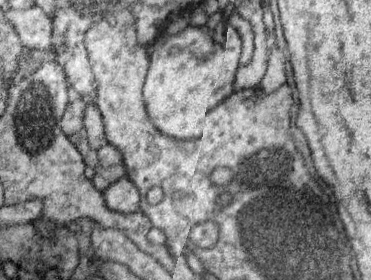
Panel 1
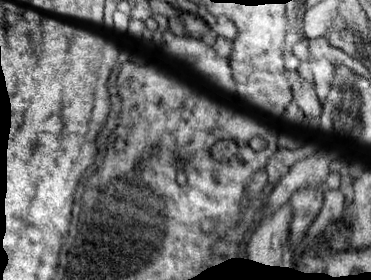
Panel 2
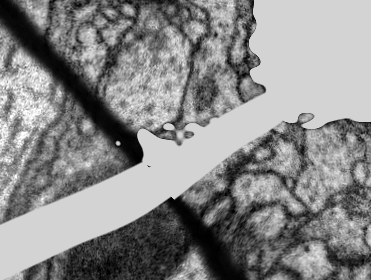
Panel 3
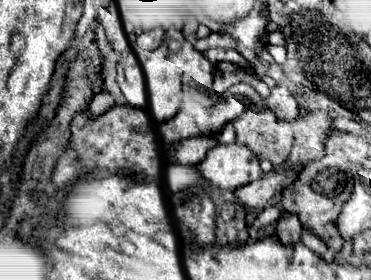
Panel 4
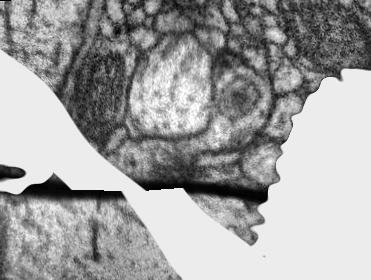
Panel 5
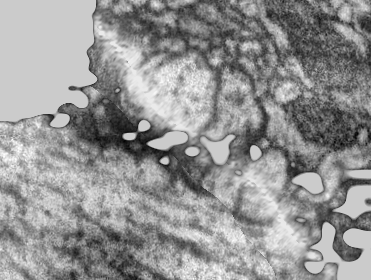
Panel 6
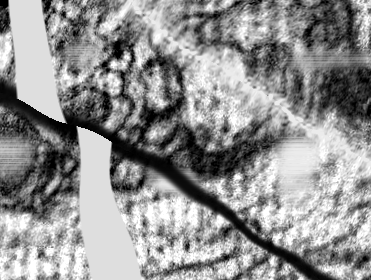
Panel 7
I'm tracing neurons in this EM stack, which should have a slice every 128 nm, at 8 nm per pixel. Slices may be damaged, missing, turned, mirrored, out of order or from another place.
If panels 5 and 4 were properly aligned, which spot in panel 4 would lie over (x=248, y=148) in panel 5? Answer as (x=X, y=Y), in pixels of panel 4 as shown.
(x=215, y=136)

